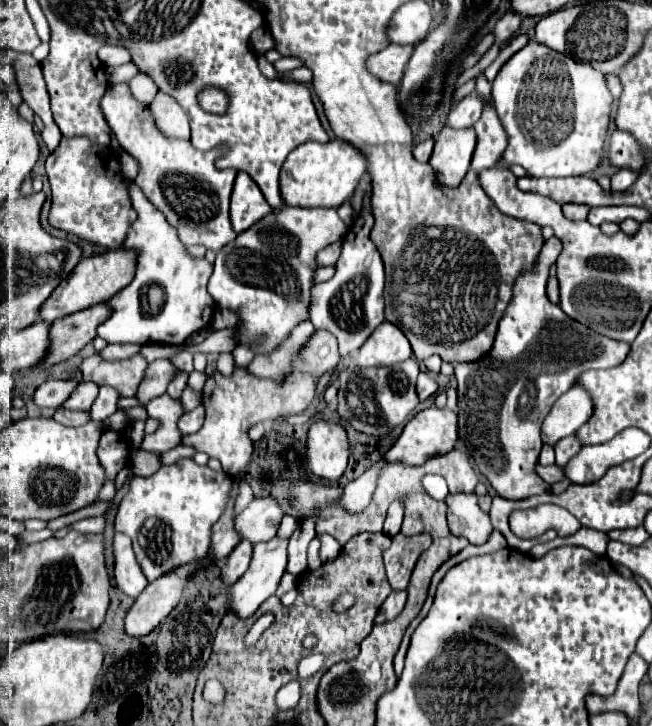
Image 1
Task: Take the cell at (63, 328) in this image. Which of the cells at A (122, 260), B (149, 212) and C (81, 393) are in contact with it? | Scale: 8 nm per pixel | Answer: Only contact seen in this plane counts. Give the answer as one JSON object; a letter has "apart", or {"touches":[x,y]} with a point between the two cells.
{"A":{"touches":[79,310]},"B":{"touches":[106,319]},"C":"apart"}

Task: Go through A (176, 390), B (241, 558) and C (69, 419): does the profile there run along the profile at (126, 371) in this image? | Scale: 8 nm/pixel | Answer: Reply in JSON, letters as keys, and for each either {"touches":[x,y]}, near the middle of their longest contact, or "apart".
{"A":"apart","B":"apart","C":"apart"}

